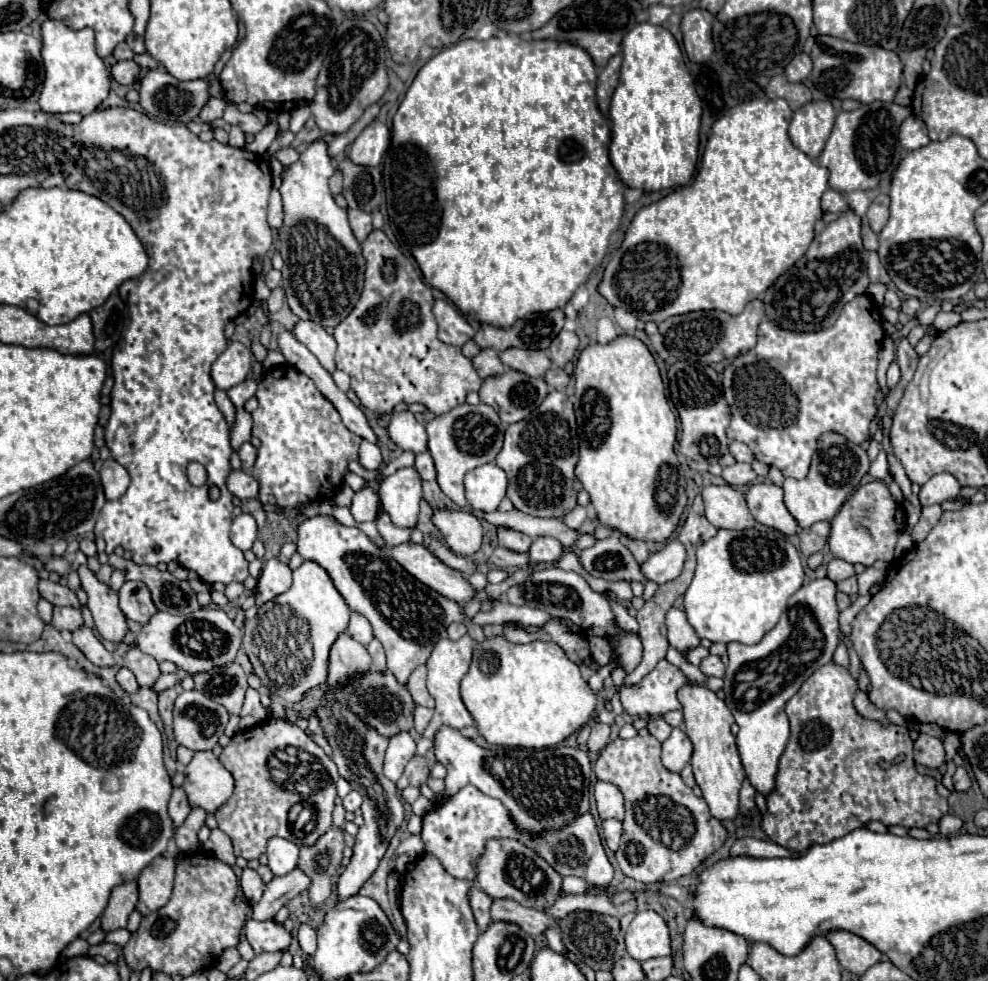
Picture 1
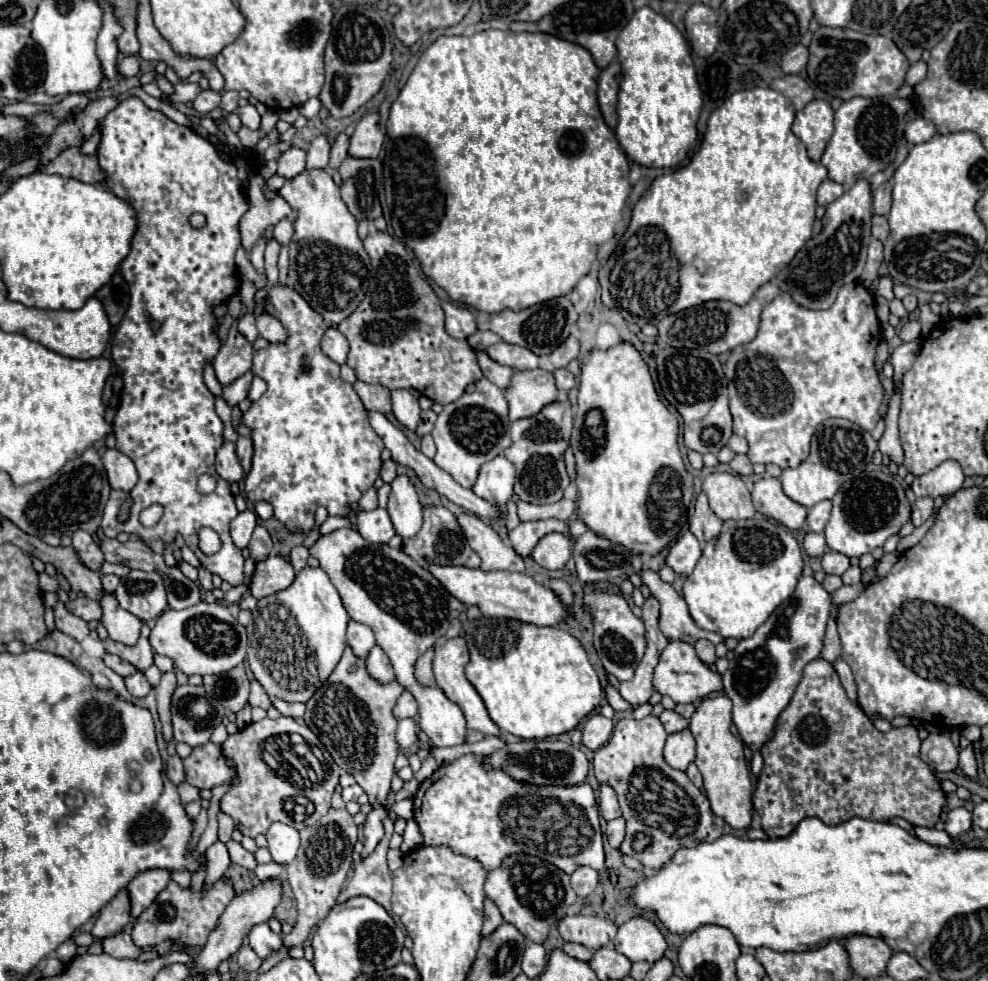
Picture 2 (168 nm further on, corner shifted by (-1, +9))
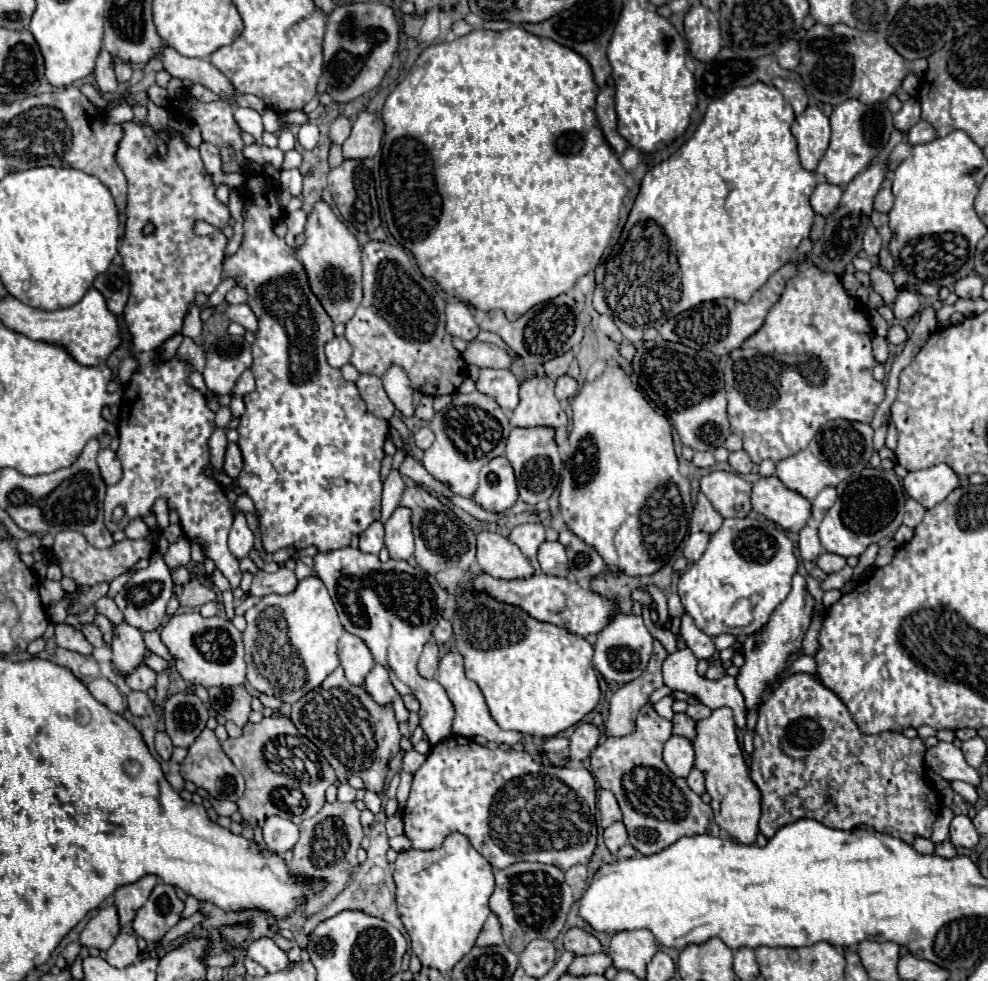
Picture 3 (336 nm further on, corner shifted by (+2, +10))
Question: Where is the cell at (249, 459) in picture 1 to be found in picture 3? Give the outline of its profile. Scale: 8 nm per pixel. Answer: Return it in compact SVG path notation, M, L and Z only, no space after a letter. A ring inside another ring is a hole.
M228 444L226 448L226 456L224 456L224 466L222 466L224 474L228 474L230 478L238 478L240 470L242 470L242 454L238 444Z

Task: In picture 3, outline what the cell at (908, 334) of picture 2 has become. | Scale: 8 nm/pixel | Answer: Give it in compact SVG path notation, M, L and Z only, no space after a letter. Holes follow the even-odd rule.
M894 324L894 326L888 328L886 340L888 340L890 344L904 344L904 342L906 342L906 330L904 330L900 324Z

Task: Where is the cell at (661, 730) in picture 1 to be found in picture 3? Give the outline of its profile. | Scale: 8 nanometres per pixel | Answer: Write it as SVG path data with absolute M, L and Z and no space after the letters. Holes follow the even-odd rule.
M674 714L672 722L674 722L674 734L684 736L688 740L694 740L694 736L696 736L696 722L688 714Z

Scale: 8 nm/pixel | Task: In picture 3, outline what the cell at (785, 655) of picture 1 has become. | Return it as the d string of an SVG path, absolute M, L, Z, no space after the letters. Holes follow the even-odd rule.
M796 574L794 580L792 580L790 594L774 610L774 614L768 620L768 624L764 626L764 630L760 634L748 636L748 640L744 642L744 652L742 654L746 658L746 664L740 668L736 684L738 684L738 690L742 692L744 700L746 700L748 710L762 702L768 684L774 682L776 676L780 672L784 672L800 656L800 644L802 644L802 638L804 638L804 634L810 626L812 610L814 610L814 598L810 596L810 592L806 588L806 580L800 574Z

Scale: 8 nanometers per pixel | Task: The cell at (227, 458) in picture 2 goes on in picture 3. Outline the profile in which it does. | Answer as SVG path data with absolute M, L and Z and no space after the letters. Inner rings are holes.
M214 428L214 432L208 438L208 452L210 452L210 462L218 472L222 472L226 444L228 444L228 440L226 440L224 428Z

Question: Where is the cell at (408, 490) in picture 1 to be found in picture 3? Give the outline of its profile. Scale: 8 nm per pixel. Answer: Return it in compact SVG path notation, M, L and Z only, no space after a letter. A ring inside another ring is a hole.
M396 508L390 520L384 524L386 548L392 560L408 560L414 554L414 536L410 524L410 510Z

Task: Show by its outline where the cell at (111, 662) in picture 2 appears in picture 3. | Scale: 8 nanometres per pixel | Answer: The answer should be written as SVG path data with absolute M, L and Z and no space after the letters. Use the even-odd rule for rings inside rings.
M142 664L136 672L132 672L130 676L126 676L126 684L130 686L130 690L146 692L148 688L156 686L156 674L154 674L154 670L150 670L148 666Z

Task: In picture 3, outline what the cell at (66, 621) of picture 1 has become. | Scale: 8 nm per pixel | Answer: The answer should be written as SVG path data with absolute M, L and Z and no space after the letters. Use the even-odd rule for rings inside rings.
M58 624L56 626L56 644L60 648L66 648L66 650L72 650L72 652L78 652L78 654L92 654L94 646L84 638L84 634L80 630L74 630L72 626L66 626L66 624Z

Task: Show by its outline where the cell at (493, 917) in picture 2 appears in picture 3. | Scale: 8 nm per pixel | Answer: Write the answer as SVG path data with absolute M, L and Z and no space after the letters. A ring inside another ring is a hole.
M494 914L488 916L482 932L476 938L476 946L498 946L502 944L502 930L500 930L500 922Z

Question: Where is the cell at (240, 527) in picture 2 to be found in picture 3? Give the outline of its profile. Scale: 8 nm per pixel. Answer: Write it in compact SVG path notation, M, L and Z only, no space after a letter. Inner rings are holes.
M238 514L234 518L234 526L232 526L232 532L228 536L228 546L230 546L230 552L242 560L250 554L252 546L254 546L254 536L246 524L246 516L244 514Z

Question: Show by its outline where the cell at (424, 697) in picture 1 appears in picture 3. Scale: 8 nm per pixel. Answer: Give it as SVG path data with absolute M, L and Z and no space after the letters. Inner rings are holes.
M428 642L422 650L422 656L418 660L418 672L424 678L434 678L436 670L438 670L438 662L440 662L440 652L438 646L434 642Z

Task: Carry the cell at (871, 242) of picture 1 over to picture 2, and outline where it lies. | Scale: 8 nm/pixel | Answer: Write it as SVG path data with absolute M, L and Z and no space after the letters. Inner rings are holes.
M873 215L873 229L871 229L873 237L879 239L879 241L885 241L887 235L889 235L889 225L887 225L887 219L881 217L881 215Z

